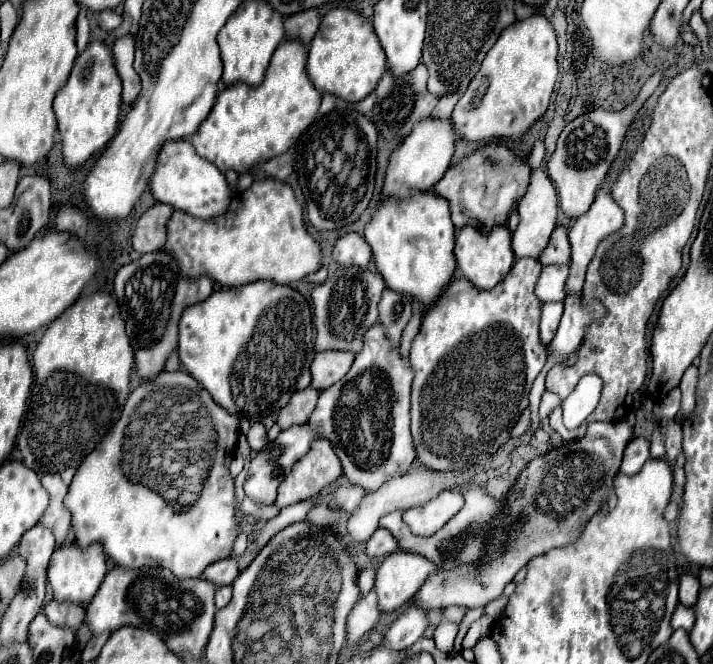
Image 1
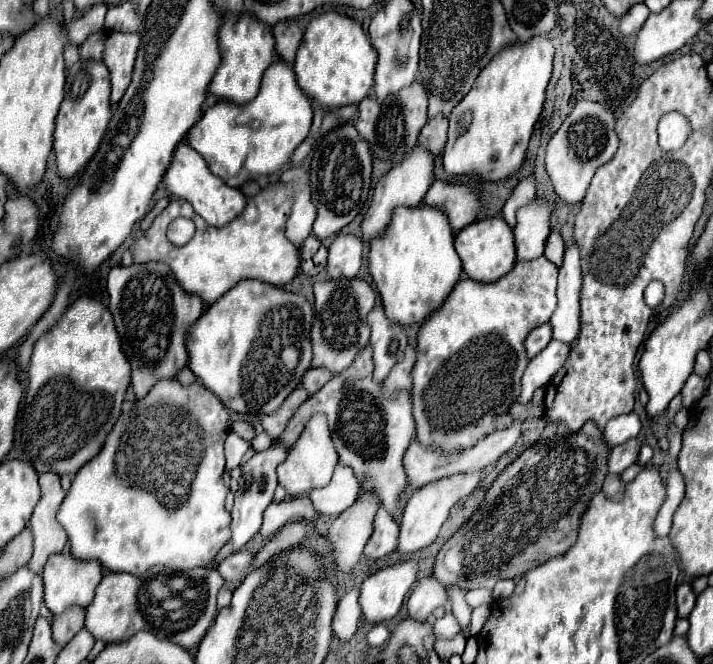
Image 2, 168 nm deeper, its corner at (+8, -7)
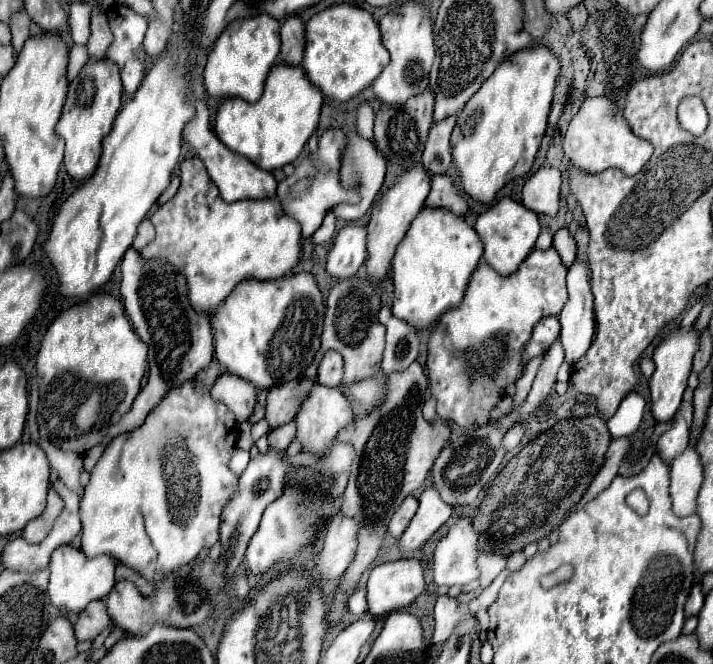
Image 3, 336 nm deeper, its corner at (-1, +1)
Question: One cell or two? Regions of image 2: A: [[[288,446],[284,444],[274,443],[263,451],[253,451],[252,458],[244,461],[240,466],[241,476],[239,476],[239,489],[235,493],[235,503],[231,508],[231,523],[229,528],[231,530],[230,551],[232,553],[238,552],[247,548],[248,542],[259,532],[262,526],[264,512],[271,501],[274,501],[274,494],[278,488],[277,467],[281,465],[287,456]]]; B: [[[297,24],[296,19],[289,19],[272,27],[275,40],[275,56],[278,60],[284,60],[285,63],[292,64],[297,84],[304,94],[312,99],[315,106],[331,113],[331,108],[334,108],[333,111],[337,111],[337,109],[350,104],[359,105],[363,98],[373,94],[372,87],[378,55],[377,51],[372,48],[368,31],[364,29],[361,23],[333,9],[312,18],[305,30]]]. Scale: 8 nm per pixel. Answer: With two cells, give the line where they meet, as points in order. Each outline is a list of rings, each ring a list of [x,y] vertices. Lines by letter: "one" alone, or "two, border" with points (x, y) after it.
A: one
B: two, border (304, 30), (297, 48), (292, 65)

